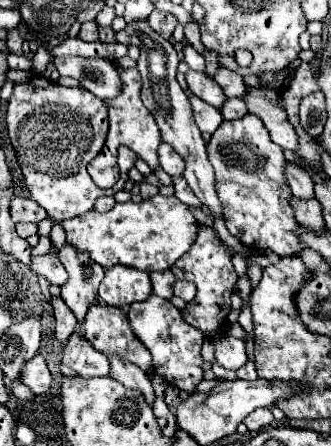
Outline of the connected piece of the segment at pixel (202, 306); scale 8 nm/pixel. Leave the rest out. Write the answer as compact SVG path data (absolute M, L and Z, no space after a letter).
M200 227L198 229L198 237L196 241L192 243L192 247L188 249L188 253L184 253L172 267L170 271L176 275L176 279L186 279L186 281L192 281L196 285L196 297L186 303L186 307L182 309L182 315L184 315L184 321L196 329L200 329L204 333L206 339L214 339L218 337L226 327L228 323L228 313L230 313L230 295L234 291L234 285L236 285L236 271L232 267L232 261L230 261L230 255L226 251L226 247L222 247L218 243L218 239L214 237L212 229L210 227Z

